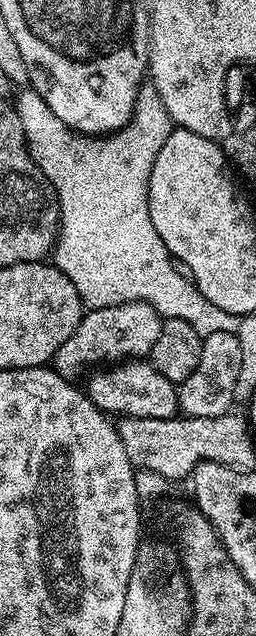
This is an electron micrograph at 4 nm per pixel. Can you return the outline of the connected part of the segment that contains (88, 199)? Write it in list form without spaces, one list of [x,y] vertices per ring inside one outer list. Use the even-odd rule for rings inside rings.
[[[143,82],[138,90],[132,117],[119,131],[111,131],[109,135],[82,135],[64,125],[60,117],[48,109],[40,93],[32,89],[19,91],[22,92],[18,95],[16,110],[24,129],[26,152],[49,181],[60,209],[58,241],[54,244],[52,263],[72,281],[83,304],[93,309],[125,303],[147,303],[156,309],[163,320],[188,321],[188,325],[192,325],[192,329],[196,329],[196,333],[203,337],[212,333],[237,332],[240,327],[239,316],[212,305],[212,301],[200,293],[194,280],[176,266],[164,241],[160,241],[160,233],[156,233],[156,225],[152,225],[152,217],[148,213],[148,181],[152,177],[152,165],[156,165],[156,153],[160,153],[164,141],[168,141],[168,137],[176,130],[154,84]]]

